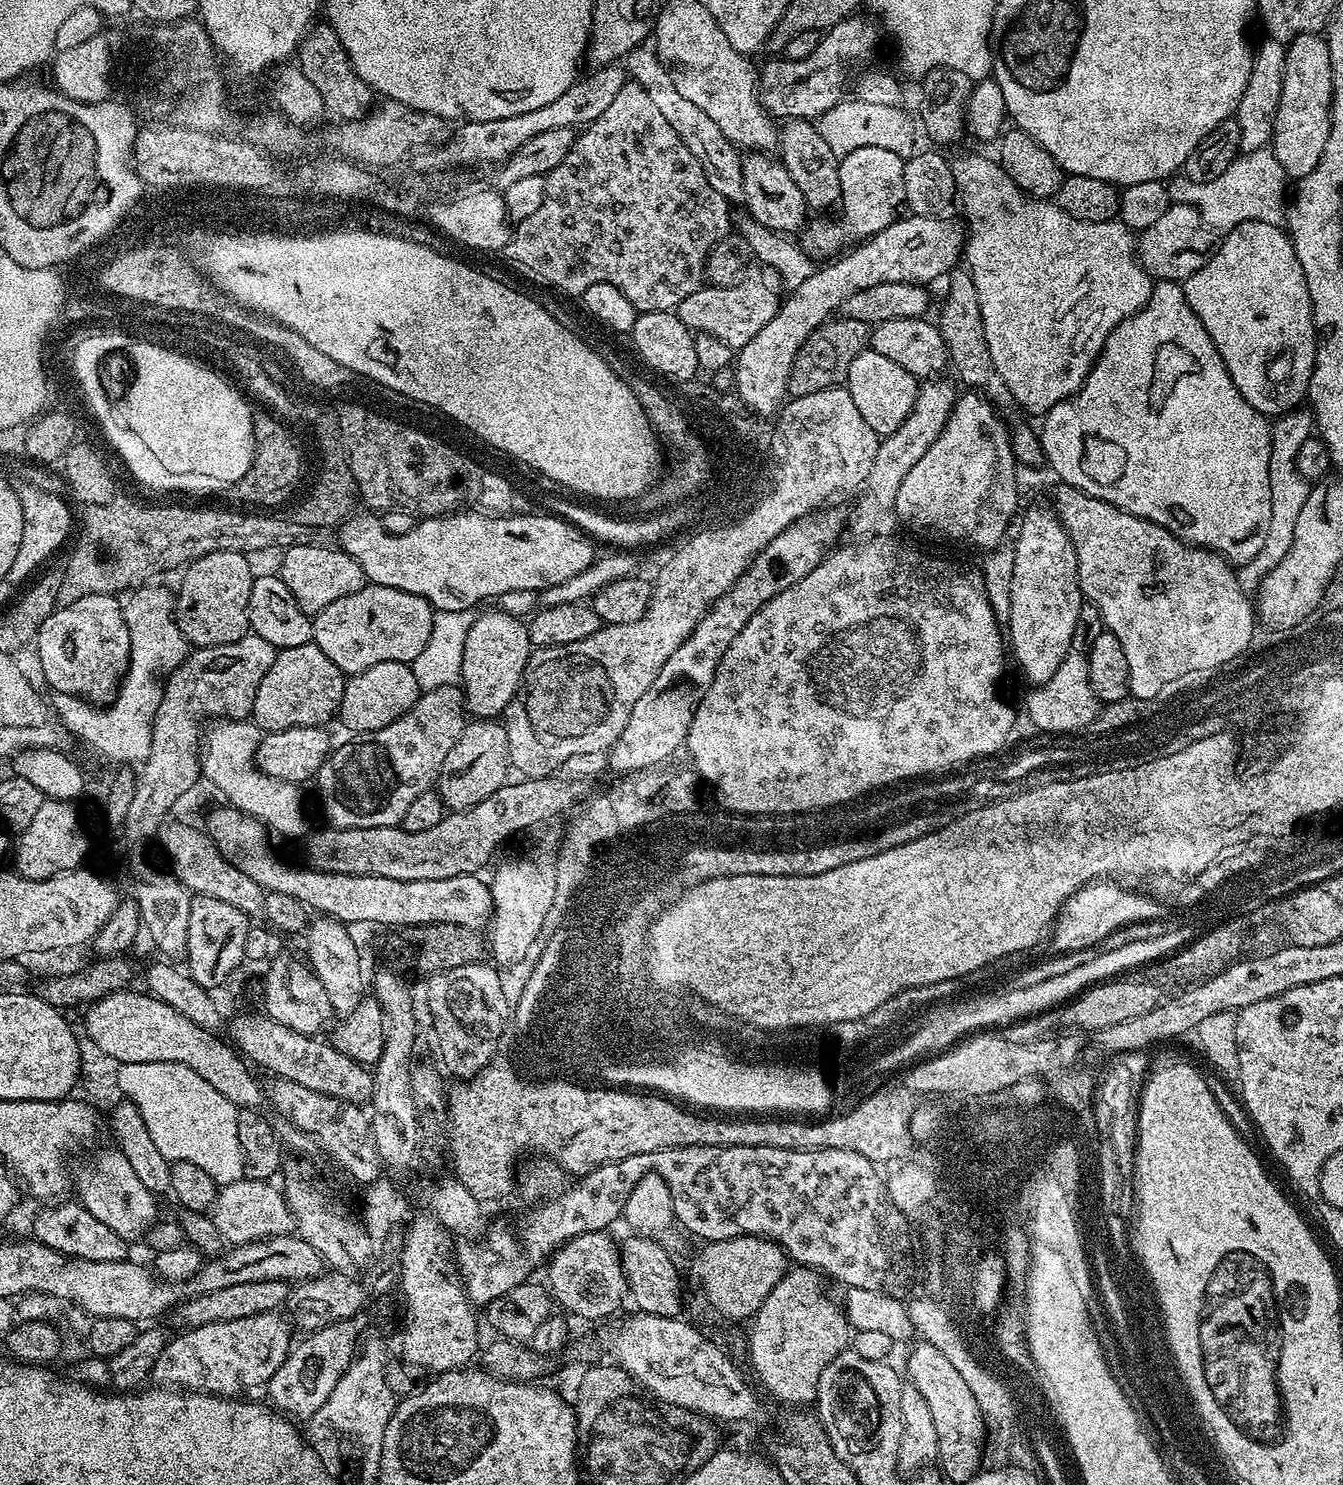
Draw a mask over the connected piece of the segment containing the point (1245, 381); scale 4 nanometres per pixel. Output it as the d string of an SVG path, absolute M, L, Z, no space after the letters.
M1254 221L1242 222L1238 226L1227 229L1225 236L1228 237L1225 240L1223 237L1219 241L1210 262L1206 262L1206 266L1202 266L1202 270L1190 274L1190 278L1186 278L1182 282L1184 297L1186 302L1190 302L1190 310L1194 310L1194 314L1198 314L1202 326L1206 326L1206 334L1210 334L1218 354L1222 354L1222 362L1226 362L1226 370L1230 374L1230 378L1234 378L1234 386L1238 386L1238 394L1242 394L1242 398L1246 398L1246 402L1250 402L1250 406L1254 406L1254 410L1258 410L1264 416L1269 418L1283 416L1284 413L1291 412L1293 408L1301 407L1305 403L1310 378L1314 370L1314 362L1316 361L1318 333L1316 323L1312 317L1312 303L1310 302L1310 290L1306 286L1306 274L1302 270L1302 262L1298 262L1298 254L1292 245L1291 236L1279 224Z

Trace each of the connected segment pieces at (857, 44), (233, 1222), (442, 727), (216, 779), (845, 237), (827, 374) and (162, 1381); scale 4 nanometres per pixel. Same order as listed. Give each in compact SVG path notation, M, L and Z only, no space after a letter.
M853 14L827 29L820 37L820 44L805 60L772 58L758 72L760 105L773 118L795 118L815 121L834 105L845 99L844 83L848 80L848 63L864 60L880 44L882 28L867 15Z
M245 1178L219 1189L210 1209L210 1217L225 1242L232 1246L249 1244L255 1240L265 1240L267 1236L286 1236L293 1231L294 1221L284 1200L284 1193L274 1184L267 1180Z
M456 684L438 686L437 689L421 691L420 697L414 702L414 706L406 714L402 714L394 722L390 722L390 726L382 726L382 730L374 730L373 732L362 732L353 735L352 740L348 740L340 749L333 751L325 760L324 765L317 770L314 777L314 785L320 791L320 804L324 807L324 816L329 825L334 828L364 828L364 827L394 827L399 825L404 819L406 809L410 806L410 802L414 802L414 798L418 798L418 794L429 791L439 781L440 767L442 762L446 762L446 754L450 754L450 750L454 746L454 742L458 742L458 738L462 734L466 723L466 705L464 703L463 691Z
M251 719L209 723L202 736L200 752L203 779L208 779L228 799L225 801L231 807L254 817L275 835L277 832L280 836L303 837L310 825L308 826L308 820L304 817L301 789L290 782L282 782L278 778L262 774L254 763L261 735L260 729Z
M862 146L840 157L840 220L807 221L802 247L812 258L832 258L849 246L886 230L898 218L904 191L904 160L882 146Z
M848 317L829 319L811 332L810 338L799 348L791 364L787 379L789 397L805 397L806 394L818 393L820 390L843 385L849 374L850 363L858 354L865 351L870 344L869 325Z
M279 1311L262 1312L181 1331L181 1336L173 1335L158 1354L151 1379L160 1386L229 1398L247 1393L244 1392L247 1388L267 1385L274 1370L278 1370L288 1357L288 1350L294 1343L289 1321L280 1315Z

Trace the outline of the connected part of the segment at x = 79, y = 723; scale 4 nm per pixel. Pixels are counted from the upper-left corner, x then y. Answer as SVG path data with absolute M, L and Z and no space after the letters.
M144 584L140 587L137 587L130 595L132 595L128 600L125 599L123 609L124 609L124 617L126 618L126 626L130 635L130 658L128 659L127 670L124 673L124 679L121 680L120 687L117 689L116 696L113 697L113 700L107 706L97 706L89 703L86 700L82 700L79 696L74 695L62 695L58 694L54 701L54 710L57 714L57 717L60 719L61 727L69 733L72 732L76 737L80 738L82 741L86 742L88 745L92 746L96 751L100 752L102 755L106 756L113 763L116 764L140 764L147 760L150 754L150 743L153 737L153 724L154 724L154 716L157 714L158 704L161 702L161 694L162 688L159 684L159 681L156 682L156 674L165 673L172 671L178 665L180 665L185 657L188 655L190 651L190 645L185 637L181 634L180 628L177 626L175 622L175 597L173 593L168 592L166 589L160 586L150 586L151 584Z

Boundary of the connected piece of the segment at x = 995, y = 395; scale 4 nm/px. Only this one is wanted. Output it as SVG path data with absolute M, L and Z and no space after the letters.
M967 267L953 268L946 277L946 283L948 293L940 308L938 327L948 351L951 371L956 371L955 379L961 385L964 383L965 389L979 390L997 412L1009 414L1008 412L1017 411L1014 394L1010 394L994 366L994 358L990 358L990 346L986 346L986 330L982 326L982 306L978 306L978 290L974 290L974 282Z

